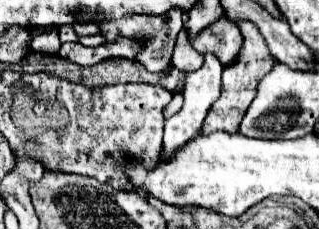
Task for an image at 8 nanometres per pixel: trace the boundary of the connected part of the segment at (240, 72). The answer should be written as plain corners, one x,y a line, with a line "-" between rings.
242,21
238,23
242,35
244,35
244,45
242,45
242,53
238,57
238,61
230,67
224,69
224,75
222,75
222,92
219,99
212,105
202,129
200,129
200,135
206,135
206,133
214,133
214,131
226,131
226,133
238,133
238,127
240,127
240,121
244,117
251,102
254,100
260,79
272,69
272,65
276,63
276,59
268,53
268,45
264,41
264,37
260,35
260,31
250,23
250,21

